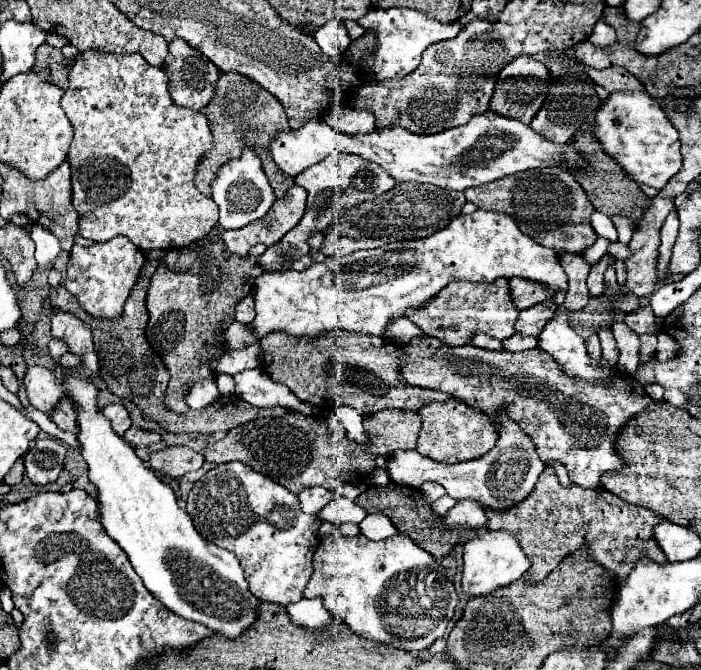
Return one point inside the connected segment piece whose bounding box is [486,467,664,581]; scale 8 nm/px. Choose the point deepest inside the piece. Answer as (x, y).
(553, 521)

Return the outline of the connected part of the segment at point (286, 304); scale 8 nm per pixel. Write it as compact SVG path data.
M476 209L470 215L458 215L450 221L448 227L440 229L422 239L408 239L398 243L388 243L368 251L356 251L344 257L326 257L320 263L304 271L280 271L280 273L262 273L254 281L254 309L256 317L248 325L254 331L256 341L274 331L286 331L294 337L314 337L322 331L344 329L356 331L362 335L382 337L386 327L400 317L408 317L410 309L420 309L430 299L434 299L440 289L444 289L450 281L474 281L474 283L490 283L498 277L524 277L534 279L538 283L546 283L550 287L558 287L556 303L564 303L564 295L568 289L568 279L564 269L560 267L558 255L554 257L554 249L548 249L534 239L526 237L514 217L500 211L484 211Z

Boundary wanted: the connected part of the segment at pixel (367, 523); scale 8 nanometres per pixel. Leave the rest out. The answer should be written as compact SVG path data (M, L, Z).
M381 513L367 514L360 521L360 533L372 541L382 541L384 537L390 537L398 533L396 527L390 523L390 519Z

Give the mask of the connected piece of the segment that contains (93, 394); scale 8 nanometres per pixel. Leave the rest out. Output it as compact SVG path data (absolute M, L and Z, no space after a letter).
M62 369L60 381L66 391L66 397L72 401L72 407L76 411L76 421L78 421L76 439L82 449L80 451L82 459L88 465L88 479L98 489L96 511L98 511L98 521L102 523L106 533L126 551L130 563L134 565L136 573L142 577L146 589L156 599L160 599L170 611L174 611L184 619L198 621L216 633L224 633L228 639L238 637L238 633L246 631L256 621L256 609L258 609L258 599L250 593L246 585L240 561L234 557L234 553L226 549L218 549L214 543L202 539L190 515L178 507L174 491L134 453L134 447L130 443L126 443L120 435L114 433L110 421L96 405L98 389L94 385L94 379L84 377L78 371Z

